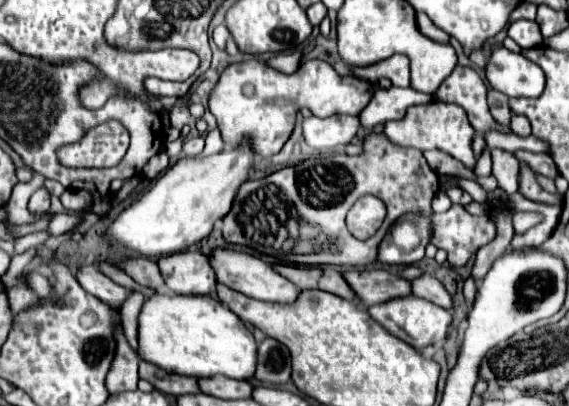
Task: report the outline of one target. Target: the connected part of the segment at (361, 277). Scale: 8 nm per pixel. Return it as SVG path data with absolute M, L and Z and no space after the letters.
M348 270L344 272L344 278L356 292L362 306L384 304L412 294L412 282L388 270Z

